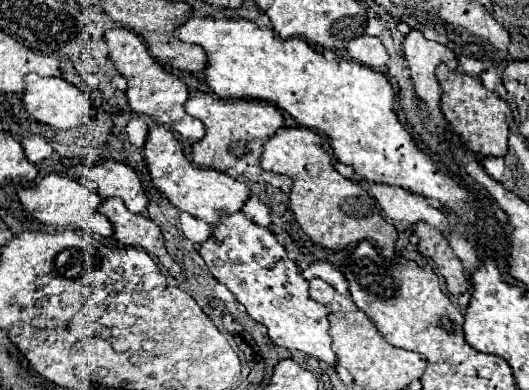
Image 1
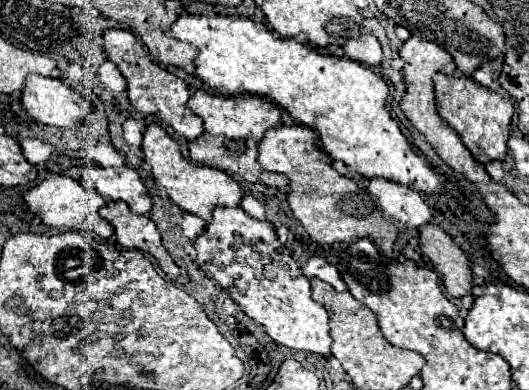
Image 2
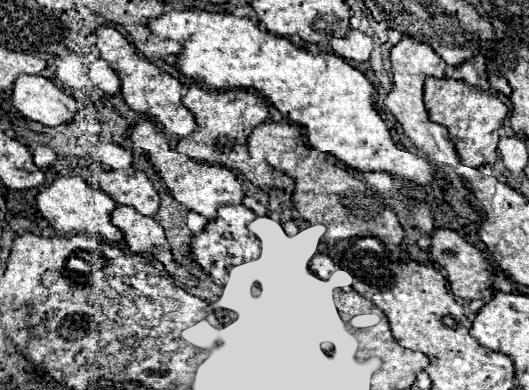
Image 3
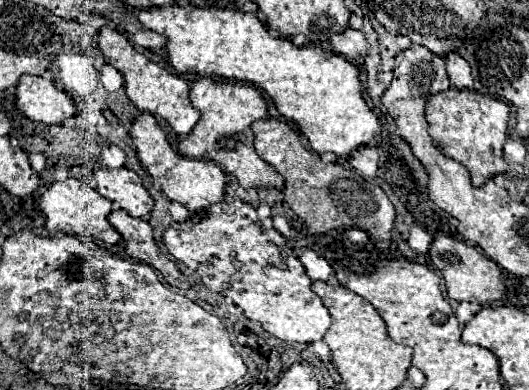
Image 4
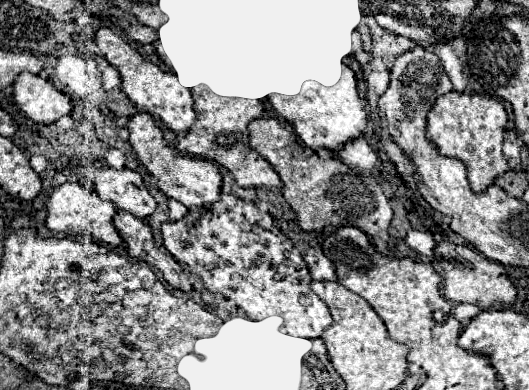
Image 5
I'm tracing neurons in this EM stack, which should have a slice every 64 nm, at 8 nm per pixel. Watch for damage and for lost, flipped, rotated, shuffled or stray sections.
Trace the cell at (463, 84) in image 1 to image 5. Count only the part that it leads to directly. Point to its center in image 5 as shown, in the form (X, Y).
(469, 127)

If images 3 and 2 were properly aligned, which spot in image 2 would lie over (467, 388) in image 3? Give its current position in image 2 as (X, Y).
(459, 387)

